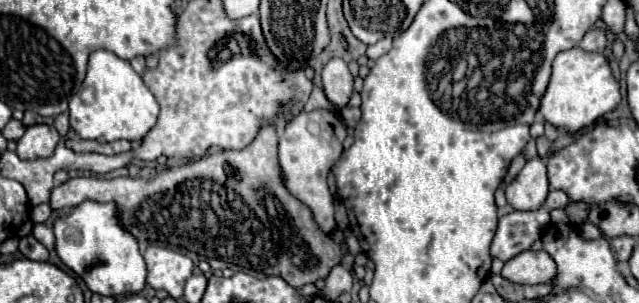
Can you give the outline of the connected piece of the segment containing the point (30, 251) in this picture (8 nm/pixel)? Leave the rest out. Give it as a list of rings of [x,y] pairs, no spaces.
[[[26,236],[20,240],[20,252],[30,258],[30,260],[38,260],[38,262],[46,262],[50,258],[50,252],[46,250],[44,244],[40,244],[34,236]]]

